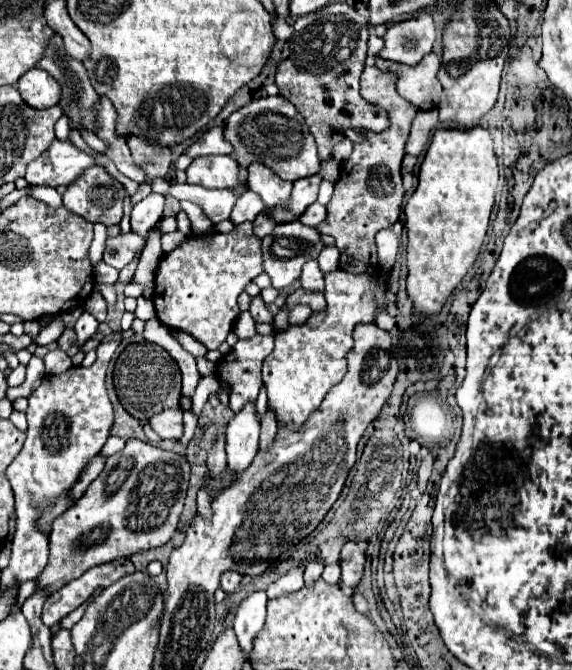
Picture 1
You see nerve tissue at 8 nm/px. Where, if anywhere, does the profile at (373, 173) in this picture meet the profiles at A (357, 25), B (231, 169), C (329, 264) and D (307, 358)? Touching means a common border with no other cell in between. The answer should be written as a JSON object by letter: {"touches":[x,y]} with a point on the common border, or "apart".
{"A":{"touches":[373,104]},"B":"apart","C":{"touches":[339,254]},"D":{"touches":[353,273]}}

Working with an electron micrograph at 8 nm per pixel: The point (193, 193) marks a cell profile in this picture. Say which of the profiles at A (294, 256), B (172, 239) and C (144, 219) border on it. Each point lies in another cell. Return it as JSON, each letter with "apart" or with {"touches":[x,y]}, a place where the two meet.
{"A":"apart","B":"apart","C":{"touches":[158,193]}}

